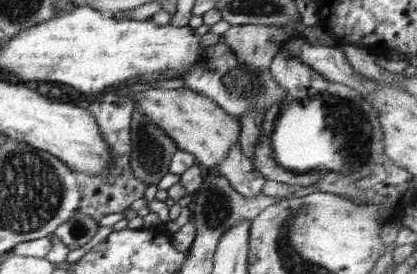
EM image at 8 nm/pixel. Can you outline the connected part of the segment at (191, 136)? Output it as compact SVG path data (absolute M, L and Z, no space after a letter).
M149 88L145 92L131 94L131 102L135 110L143 112L155 126L163 129L179 149L195 156L196 164L207 166L214 171L220 162L227 158L228 151L238 142L241 131L239 119L224 112L211 98L202 96L189 88L166 90L165 88Z

